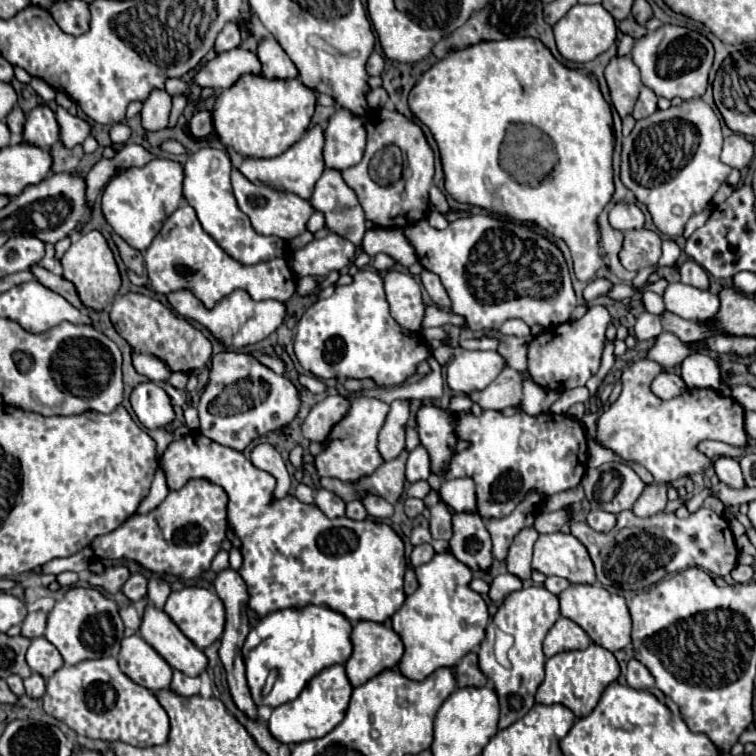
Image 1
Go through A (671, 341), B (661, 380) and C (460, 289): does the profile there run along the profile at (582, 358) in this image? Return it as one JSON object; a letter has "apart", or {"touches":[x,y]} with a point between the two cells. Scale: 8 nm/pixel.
{"A":"apart","B":"apart","C":{"touches":[556,325]}}

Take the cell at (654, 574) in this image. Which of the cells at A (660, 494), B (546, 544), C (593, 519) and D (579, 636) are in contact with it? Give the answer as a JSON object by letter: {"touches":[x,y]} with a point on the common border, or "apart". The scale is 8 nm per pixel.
{"A":{"touches":[647,516]},"B":{"touches":[588,554]},"C":{"touches":[600,531]},"D":"apart"}

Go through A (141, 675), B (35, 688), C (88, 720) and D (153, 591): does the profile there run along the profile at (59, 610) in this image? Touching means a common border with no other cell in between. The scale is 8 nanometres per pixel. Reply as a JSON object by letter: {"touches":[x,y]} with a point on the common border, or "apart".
{"A":{"touches":[120,647]},"B":"apart","C":{"touches":[90,659]},"D":"apart"}

